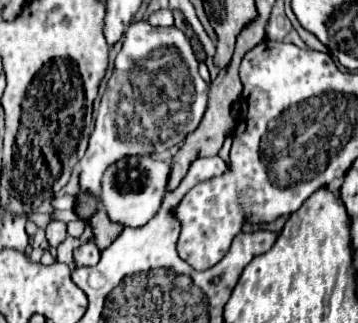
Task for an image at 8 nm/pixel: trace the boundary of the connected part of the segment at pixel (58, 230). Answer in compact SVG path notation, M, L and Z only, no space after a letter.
M51 221L45 231L47 231L47 241L53 249L67 237L67 225L61 221Z

